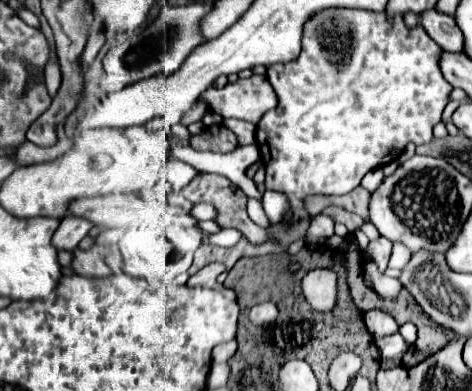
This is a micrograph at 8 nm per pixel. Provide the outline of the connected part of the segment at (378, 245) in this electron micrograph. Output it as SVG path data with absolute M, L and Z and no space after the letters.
M383 236L377 240L371 240L368 244L367 253L371 254L371 258L377 262L379 270L383 272L387 268L387 260L391 254L391 242Z

